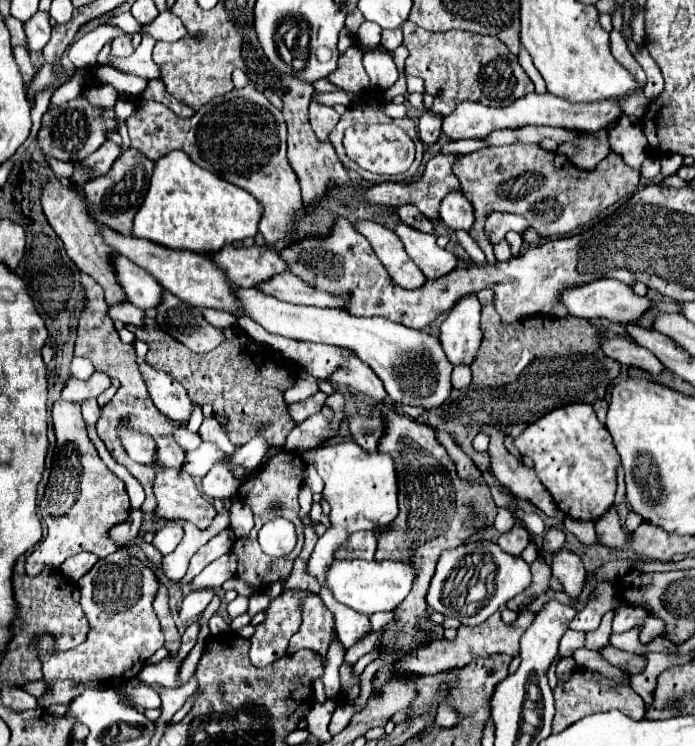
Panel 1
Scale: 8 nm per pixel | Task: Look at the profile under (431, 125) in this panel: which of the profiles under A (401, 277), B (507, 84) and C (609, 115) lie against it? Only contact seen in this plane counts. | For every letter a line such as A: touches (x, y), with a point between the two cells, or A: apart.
A: apart
B: touches (436, 112)
C: touches (441, 124)

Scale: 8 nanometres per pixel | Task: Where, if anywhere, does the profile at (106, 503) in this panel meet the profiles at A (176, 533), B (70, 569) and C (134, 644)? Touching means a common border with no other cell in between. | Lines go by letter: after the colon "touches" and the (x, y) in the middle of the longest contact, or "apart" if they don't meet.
A: apart
B: touches (76, 554)
C: touches (109, 554)

